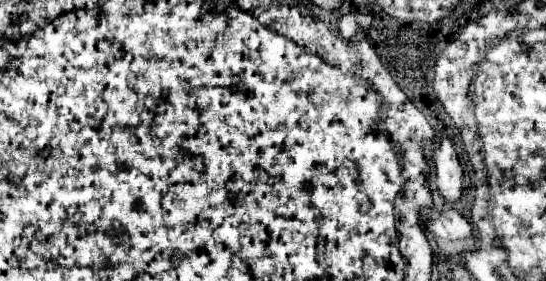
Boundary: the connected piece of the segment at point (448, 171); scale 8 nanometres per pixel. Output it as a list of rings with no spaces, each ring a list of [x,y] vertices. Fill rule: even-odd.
[[[443,139],[441,147],[435,151],[435,167],[439,193],[445,197],[447,203],[459,203],[463,193],[463,167],[449,139]]]

